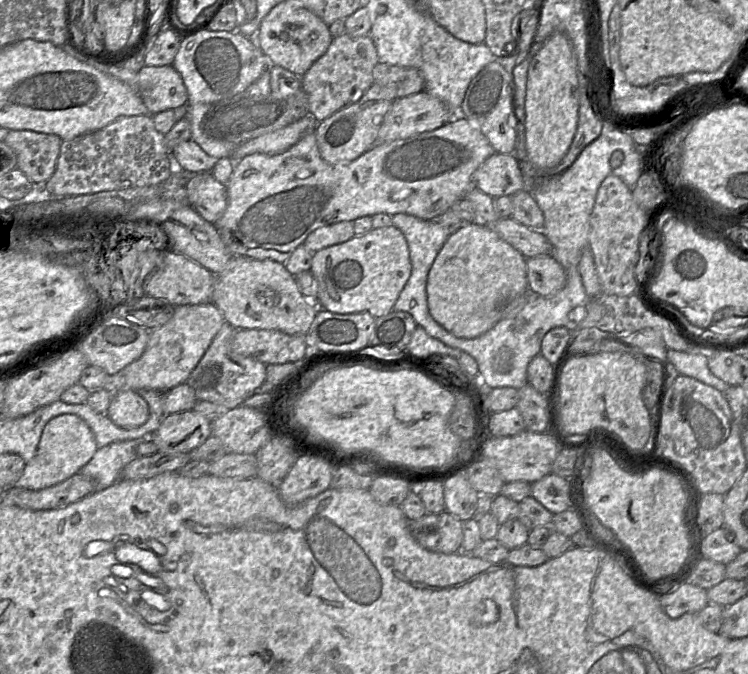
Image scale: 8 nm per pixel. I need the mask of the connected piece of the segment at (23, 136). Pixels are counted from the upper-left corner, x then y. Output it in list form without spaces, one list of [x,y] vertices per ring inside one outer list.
[[[10,130],[4,142],[16,153],[16,168],[20,169],[36,186],[42,187],[54,174],[62,143],[59,136],[30,130]]]

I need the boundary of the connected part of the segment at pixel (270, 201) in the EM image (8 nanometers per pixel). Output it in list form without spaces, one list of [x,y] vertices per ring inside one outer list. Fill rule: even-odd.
[[[455,115],[443,126],[429,132],[424,132],[411,136],[406,139],[395,140],[389,143],[373,146],[369,151],[361,155],[350,163],[330,164],[320,155],[315,130],[306,133],[296,144],[287,151],[277,155],[265,155],[255,153],[248,155],[235,162],[234,170],[226,183],[227,188],[227,207],[223,215],[214,223],[223,243],[233,257],[248,257],[254,260],[273,260],[285,264],[292,253],[304,243],[310,233],[318,228],[339,223],[342,221],[355,221],[364,216],[372,217],[376,214],[395,214],[403,213],[415,216],[422,220],[435,220],[447,211],[474,187],[475,171],[493,154],[494,148],[481,132],[478,126],[460,115]]]

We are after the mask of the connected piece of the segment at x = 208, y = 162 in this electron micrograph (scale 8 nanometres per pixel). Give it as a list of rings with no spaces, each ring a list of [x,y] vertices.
[[[193,140],[180,142],[172,150],[176,169],[191,173],[211,172],[217,159],[210,157]]]

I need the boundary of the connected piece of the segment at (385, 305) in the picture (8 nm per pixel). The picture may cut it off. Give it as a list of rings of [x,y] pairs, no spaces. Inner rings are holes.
[[[390,225],[317,251],[310,271],[319,286],[318,308],[337,314],[369,312],[374,318],[381,318],[393,311],[411,276],[412,265],[404,234]]]

